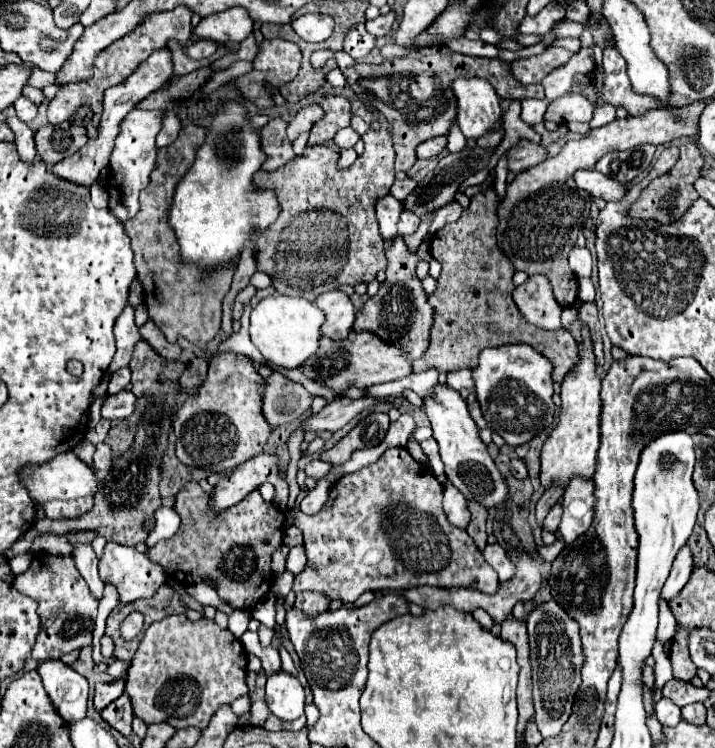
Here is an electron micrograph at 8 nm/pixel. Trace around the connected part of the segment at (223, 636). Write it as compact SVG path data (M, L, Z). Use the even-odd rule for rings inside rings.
M172 615L160 623L152 623L144 631L144 637L140 639L140 647L128 669L126 693L132 699L134 715L144 719L148 725L168 723L174 729L196 727L204 731L210 723L210 717L222 705L230 705L234 699L248 695L246 665L248 665L248 653L244 645L240 645L240 641L228 629L216 625L214 619L202 617L192 623L186 615Z

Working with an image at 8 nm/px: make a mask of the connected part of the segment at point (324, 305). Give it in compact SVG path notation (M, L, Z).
M340 289L328 291L316 299L316 305L326 313L326 323L322 325L322 335L330 339L346 337L354 325L356 311L348 295Z

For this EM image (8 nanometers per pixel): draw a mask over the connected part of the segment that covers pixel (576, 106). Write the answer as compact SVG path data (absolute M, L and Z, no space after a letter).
M566 93L548 105L544 119L554 121L558 125L564 125L570 121L590 123L592 115L594 115L592 103L584 101L584 97L576 97L576 93Z

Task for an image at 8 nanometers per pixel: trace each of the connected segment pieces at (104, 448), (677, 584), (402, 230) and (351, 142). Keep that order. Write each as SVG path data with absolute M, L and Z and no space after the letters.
M98 443L94 451L94 465L100 471L108 471L112 467L112 449L106 443Z
M684 545L684 547L678 551L678 555L676 555L676 559L674 559L674 565L672 565L672 571L670 571L670 575L668 575L668 579L666 579L664 587L662 587L662 597L664 597L666 601L670 601L670 599L674 597L674 593L680 591L680 589L688 583L692 569L694 569L692 551L690 551L688 545Z
M402 211L400 223L398 223L398 233L400 235L414 235L416 229L418 229L418 225L420 225L420 217L416 217L414 213Z
M346 127L346 129L342 129L342 131L336 133L334 143L336 143L336 147L340 147L340 149L350 149L350 147L356 145L358 139L360 139L358 133L356 133L352 127Z

